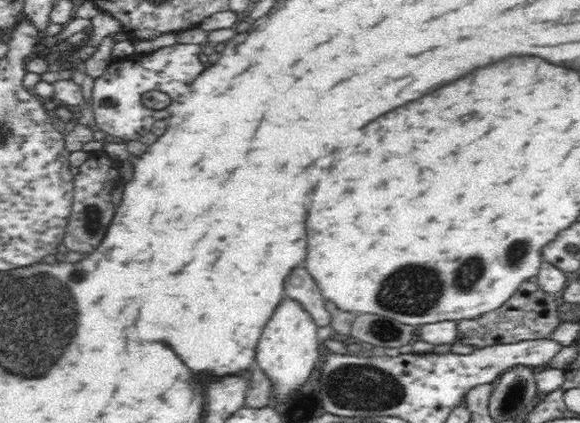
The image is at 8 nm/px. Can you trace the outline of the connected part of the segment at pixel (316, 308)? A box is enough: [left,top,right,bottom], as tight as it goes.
[285,269,330,327]

